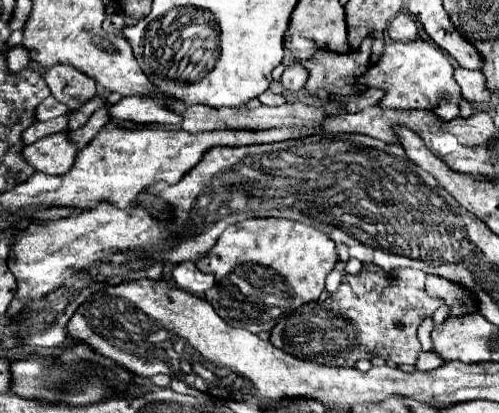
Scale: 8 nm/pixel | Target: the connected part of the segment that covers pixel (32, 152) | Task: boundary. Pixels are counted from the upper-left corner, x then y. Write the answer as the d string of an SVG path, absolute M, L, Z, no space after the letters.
M66 131L42 137L36 143L26 145L22 151L24 159L36 171L48 175L60 175L70 171L72 163L76 161L76 153L78 153L78 145L68 137Z

